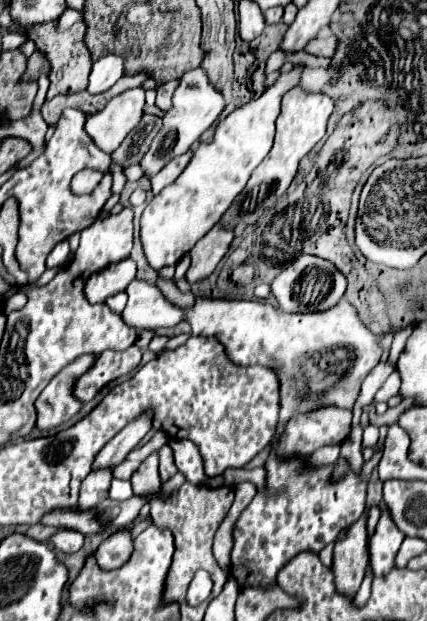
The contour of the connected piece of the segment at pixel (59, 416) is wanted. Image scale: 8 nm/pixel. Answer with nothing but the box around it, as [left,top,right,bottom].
[35,354,99,430]

